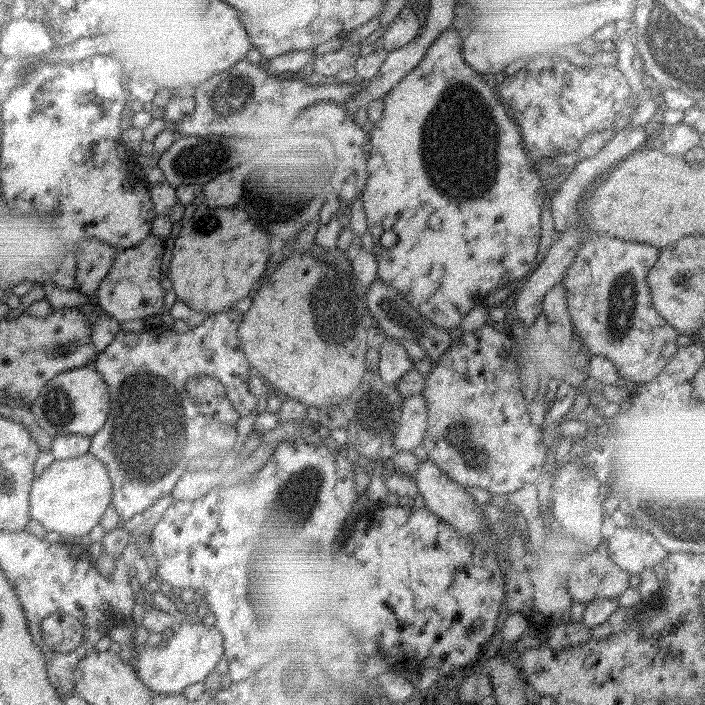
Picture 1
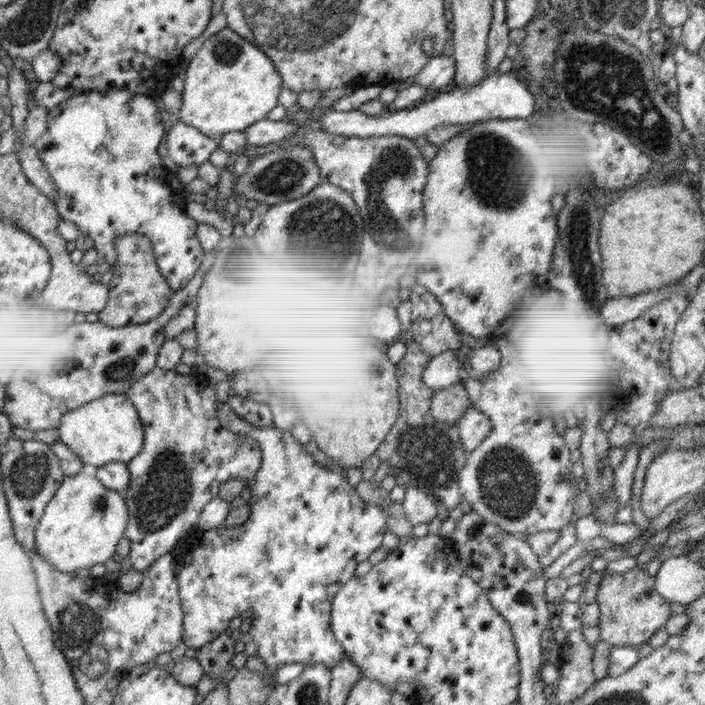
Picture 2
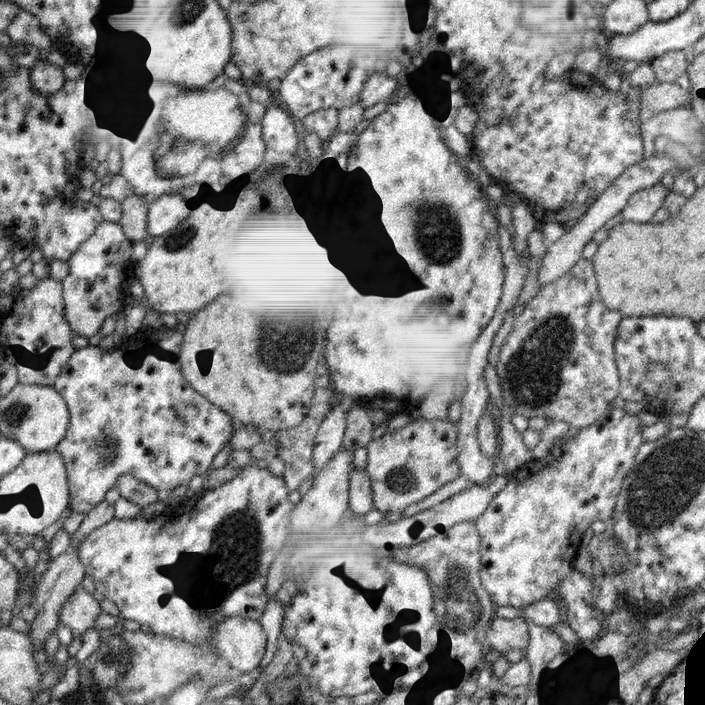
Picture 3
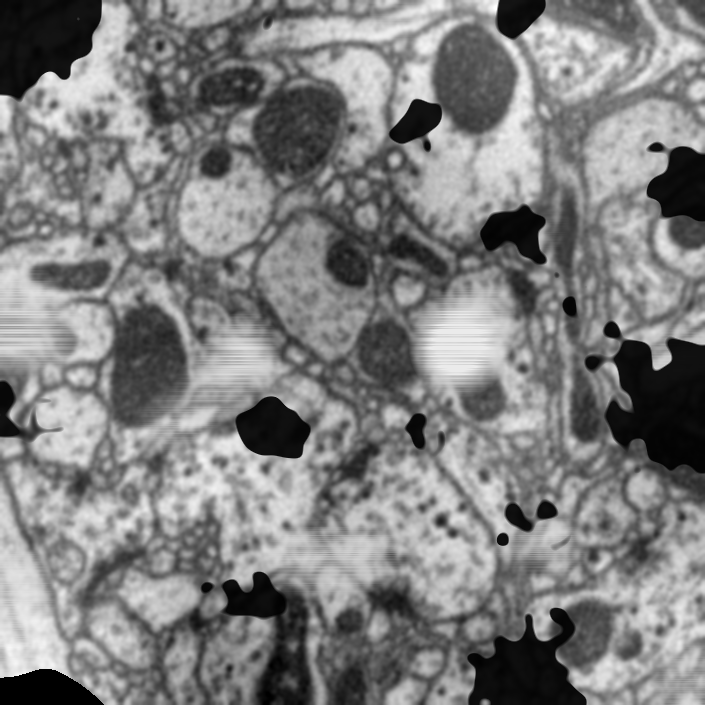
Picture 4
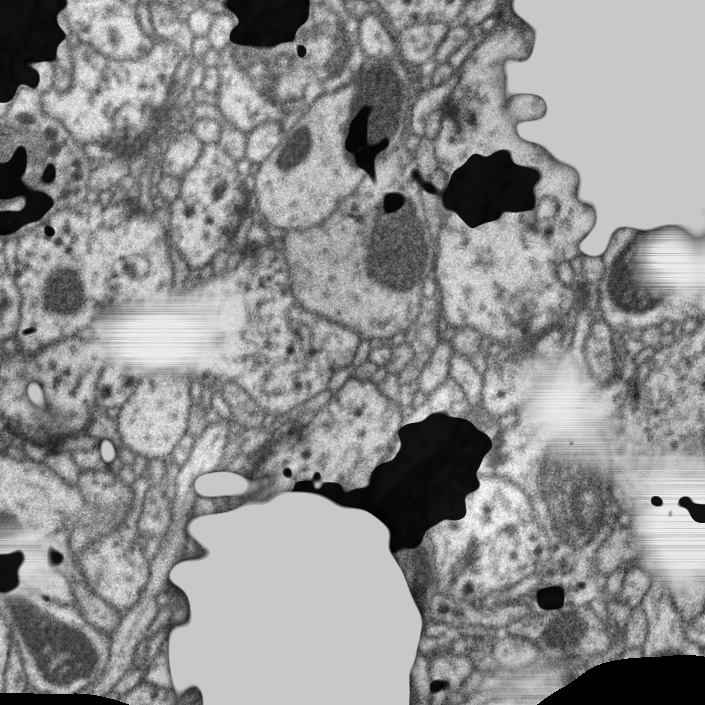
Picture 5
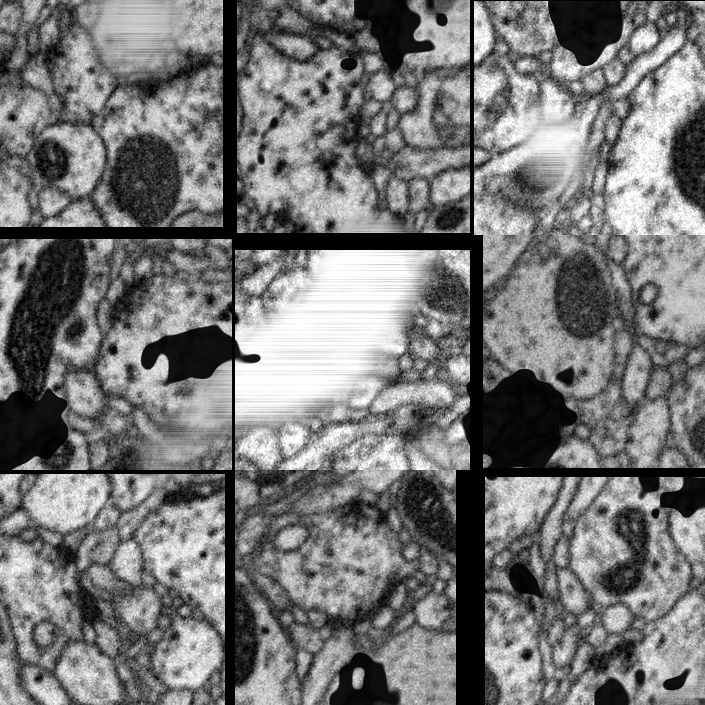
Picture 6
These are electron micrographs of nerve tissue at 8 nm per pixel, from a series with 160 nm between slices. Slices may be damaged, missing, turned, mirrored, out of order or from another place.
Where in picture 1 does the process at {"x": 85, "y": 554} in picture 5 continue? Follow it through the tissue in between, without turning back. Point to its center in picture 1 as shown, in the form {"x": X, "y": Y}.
{"x": 103, "y": 680}

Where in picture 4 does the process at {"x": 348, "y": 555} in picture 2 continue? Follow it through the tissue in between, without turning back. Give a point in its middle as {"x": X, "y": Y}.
{"x": 260, "y": 479}

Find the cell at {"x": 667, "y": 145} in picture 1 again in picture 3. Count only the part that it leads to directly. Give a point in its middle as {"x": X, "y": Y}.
{"x": 643, "y": 204}

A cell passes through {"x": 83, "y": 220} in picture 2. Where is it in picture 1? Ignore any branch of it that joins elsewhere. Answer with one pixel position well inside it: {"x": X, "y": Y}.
{"x": 63, "y": 159}

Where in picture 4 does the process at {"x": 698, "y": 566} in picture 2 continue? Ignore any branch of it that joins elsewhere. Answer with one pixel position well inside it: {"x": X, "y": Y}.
{"x": 645, "y": 490}

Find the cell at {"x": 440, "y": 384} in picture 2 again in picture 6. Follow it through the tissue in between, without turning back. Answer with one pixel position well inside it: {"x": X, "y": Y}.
{"x": 639, "y": 367}

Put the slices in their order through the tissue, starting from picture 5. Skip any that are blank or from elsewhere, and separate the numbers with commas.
5, 3, 6, 1, 4, 2

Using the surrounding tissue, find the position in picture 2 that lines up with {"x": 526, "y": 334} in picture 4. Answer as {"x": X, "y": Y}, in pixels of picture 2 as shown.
{"x": 553, "y": 432}

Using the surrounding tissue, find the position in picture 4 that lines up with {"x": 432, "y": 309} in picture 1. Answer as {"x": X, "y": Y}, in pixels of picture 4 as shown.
{"x": 445, "y": 251}

